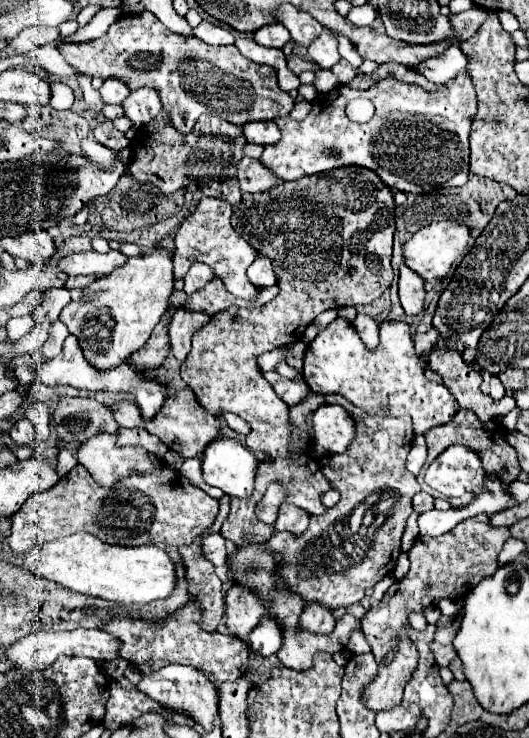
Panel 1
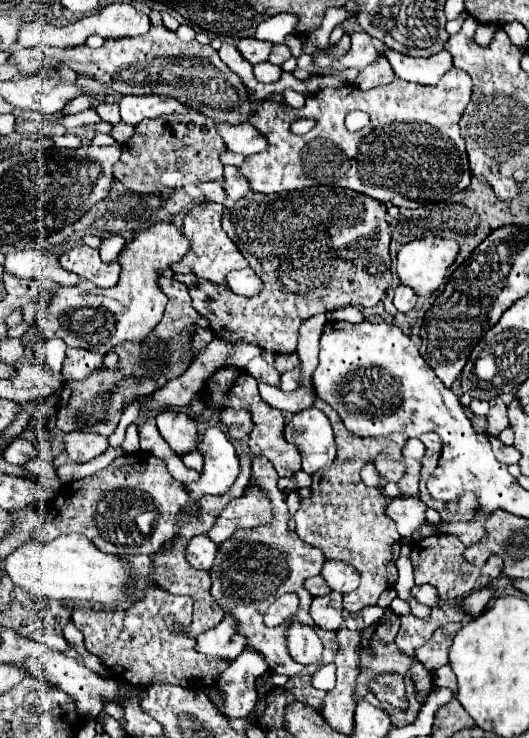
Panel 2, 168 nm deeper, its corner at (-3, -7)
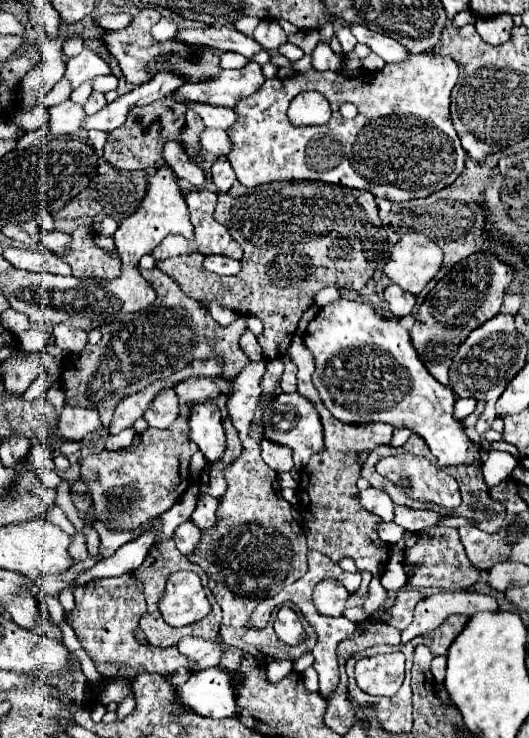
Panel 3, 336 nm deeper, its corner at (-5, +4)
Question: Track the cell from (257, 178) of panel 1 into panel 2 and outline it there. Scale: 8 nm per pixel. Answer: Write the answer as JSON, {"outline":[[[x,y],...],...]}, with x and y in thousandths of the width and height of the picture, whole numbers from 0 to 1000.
{"outline":[[[429,224],[429,226],[425,226],[422,253],[425,253],[425,259],[429,259],[429,267],[437,267],[437,270],[444,270],[444,272],[474,262],[471,243],[463,243],[463,237],[456,234],[456,229],[452,229],[452,226],[440,226],[440,224]]]}

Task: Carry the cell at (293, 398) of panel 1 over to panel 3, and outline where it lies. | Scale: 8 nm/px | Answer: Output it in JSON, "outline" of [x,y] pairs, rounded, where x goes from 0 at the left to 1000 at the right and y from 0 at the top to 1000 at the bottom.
{"outline":[[[463,447],[463,450],[459,450],[459,455],[452,458],[452,469],[456,469],[456,474],[459,474],[474,488],[497,488],[490,463],[486,463],[486,458],[482,458],[482,453],[478,453],[474,447]]]}

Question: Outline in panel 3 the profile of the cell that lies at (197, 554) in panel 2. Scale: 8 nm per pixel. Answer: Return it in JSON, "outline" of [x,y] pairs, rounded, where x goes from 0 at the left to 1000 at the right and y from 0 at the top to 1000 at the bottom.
{"outline":[[[346,707],[331,715],[331,737],[335,737],[335,745],[342,751],[361,751],[369,745],[369,737],[376,737],[376,726],[380,726],[380,718],[369,715],[369,710],[361,707]]]}

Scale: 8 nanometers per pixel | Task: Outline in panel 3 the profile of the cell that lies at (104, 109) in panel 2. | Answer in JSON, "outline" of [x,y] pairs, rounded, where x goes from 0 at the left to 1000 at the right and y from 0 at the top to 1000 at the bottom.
{"outline":[[[172,125],[172,130],[161,138],[157,149],[161,149],[164,157],[172,157],[172,154],[183,154],[198,141],[202,141],[202,136],[198,136],[198,127],[195,125]]]}

